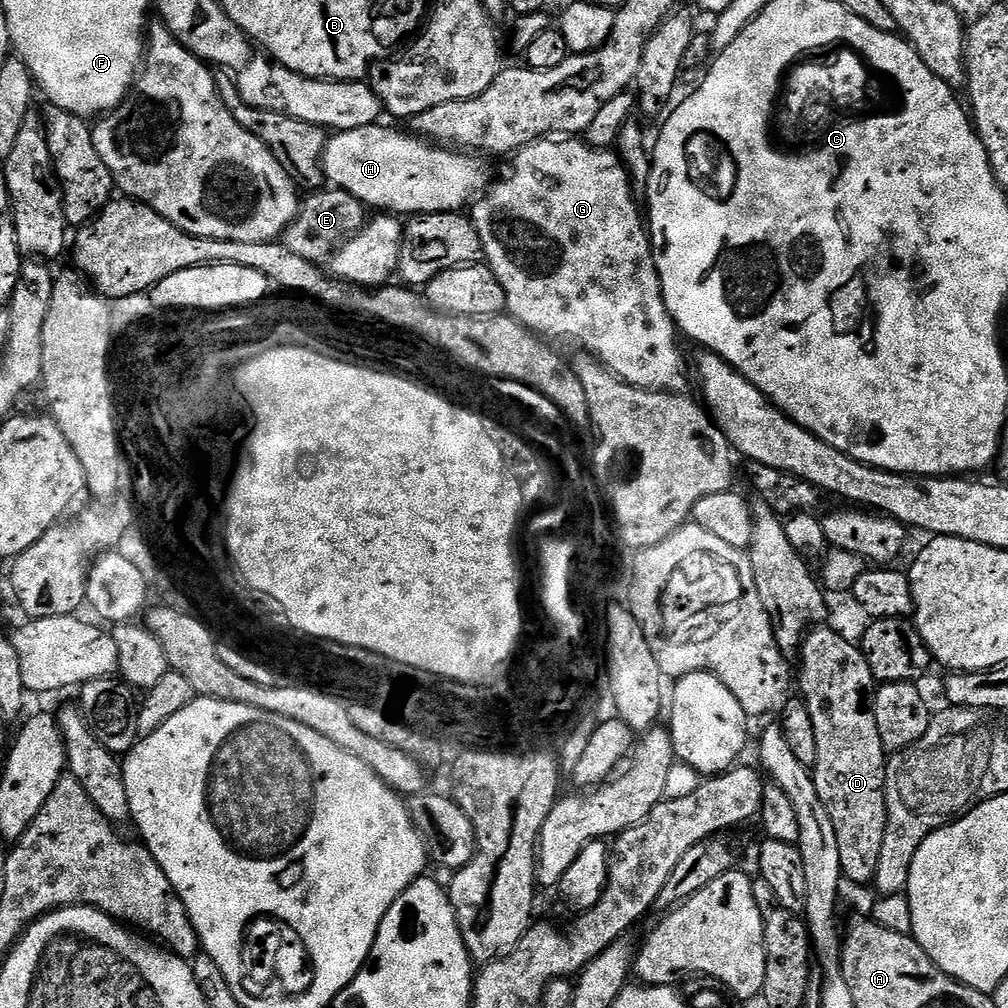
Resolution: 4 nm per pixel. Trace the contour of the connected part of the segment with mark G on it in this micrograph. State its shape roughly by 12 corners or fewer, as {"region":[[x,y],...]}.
{"region":[[519,149],[470,208],[507,315],[628,384],[688,364],[615,151]]}

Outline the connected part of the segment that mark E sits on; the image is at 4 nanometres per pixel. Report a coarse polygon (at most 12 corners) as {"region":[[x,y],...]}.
{"region":[[335,186],[303,197],[282,243],[327,261],[366,223],[366,205]]}

